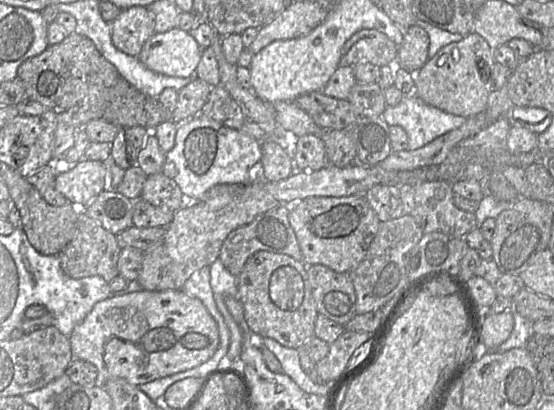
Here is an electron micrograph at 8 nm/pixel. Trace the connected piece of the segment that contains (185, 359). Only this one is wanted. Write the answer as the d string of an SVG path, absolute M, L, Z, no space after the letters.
M141 290L99 301L74 327L69 340L73 358L93 364L99 378L120 378L139 386L192 369L209 360L219 346L219 331L216 321L200 299L186 295L182 290Z

